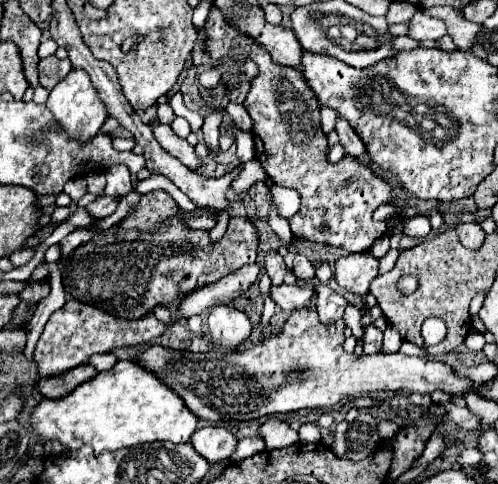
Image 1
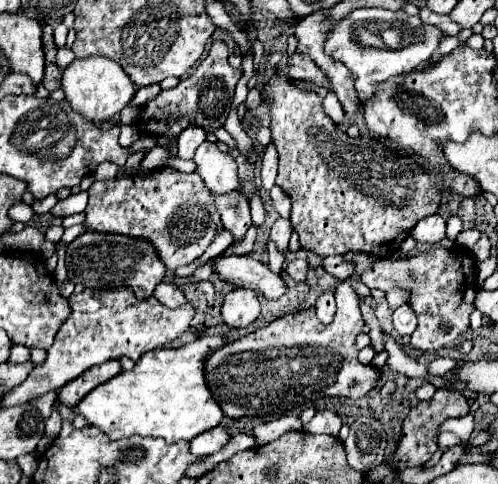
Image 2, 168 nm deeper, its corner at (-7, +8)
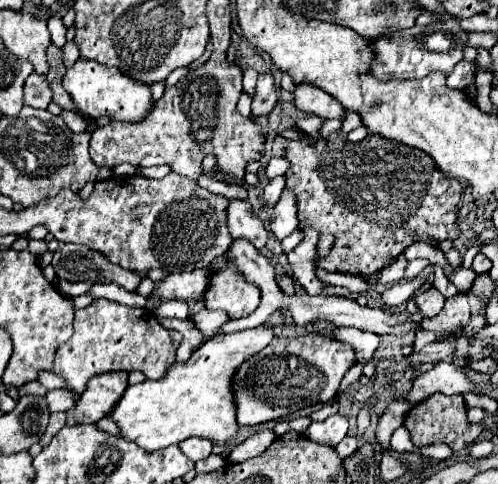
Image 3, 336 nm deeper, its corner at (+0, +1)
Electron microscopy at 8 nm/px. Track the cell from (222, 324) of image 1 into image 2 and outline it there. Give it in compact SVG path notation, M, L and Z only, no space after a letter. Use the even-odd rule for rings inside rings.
M235 288L225 296L221 316L223 322L231 328L245 328L249 326L261 312L257 294L247 288Z

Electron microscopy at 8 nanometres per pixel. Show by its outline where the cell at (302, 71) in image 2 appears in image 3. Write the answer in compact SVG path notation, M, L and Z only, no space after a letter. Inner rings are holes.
M296 87L294 103L300 111L318 115L322 119L344 119L346 109L332 99L332 95L324 95L324 91L316 91L316 87Z

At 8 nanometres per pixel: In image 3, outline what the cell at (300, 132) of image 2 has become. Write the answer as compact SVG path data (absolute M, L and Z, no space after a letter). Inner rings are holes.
M304 135L302 141L286 141L286 159L292 163L292 167L286 171L286 185L296 191L296 197L298 197L298 219L314 225L318 233L332 233L334 239L336 239L336 243L334 243L334 247L332 247L332 251L330 251L330 255L326 259L318 259L316 257L316 265L324 267L330 273L346 273L346 275L356 275L356 277L368 279L372 273L376 273L376 271L384 269L386 265L390 265L412 243L428 241L428 243L434 245L434 243L444 241L444 239L454 241L460 235L458 201L460 201L460 195L462 195L462 185L460 185L458 179L452 179L450 175L444 175L436 167L436 163L432 163L432 157L426 155L424 151L420 151L420 149L412 149L408 145L402 145L402 143L388 141L388 139L380 137L380 135L368 135L366 139L362 139L358 143L350 143L346 139L334 139L334 141L318 141L316 145L312 145L310 139Z

